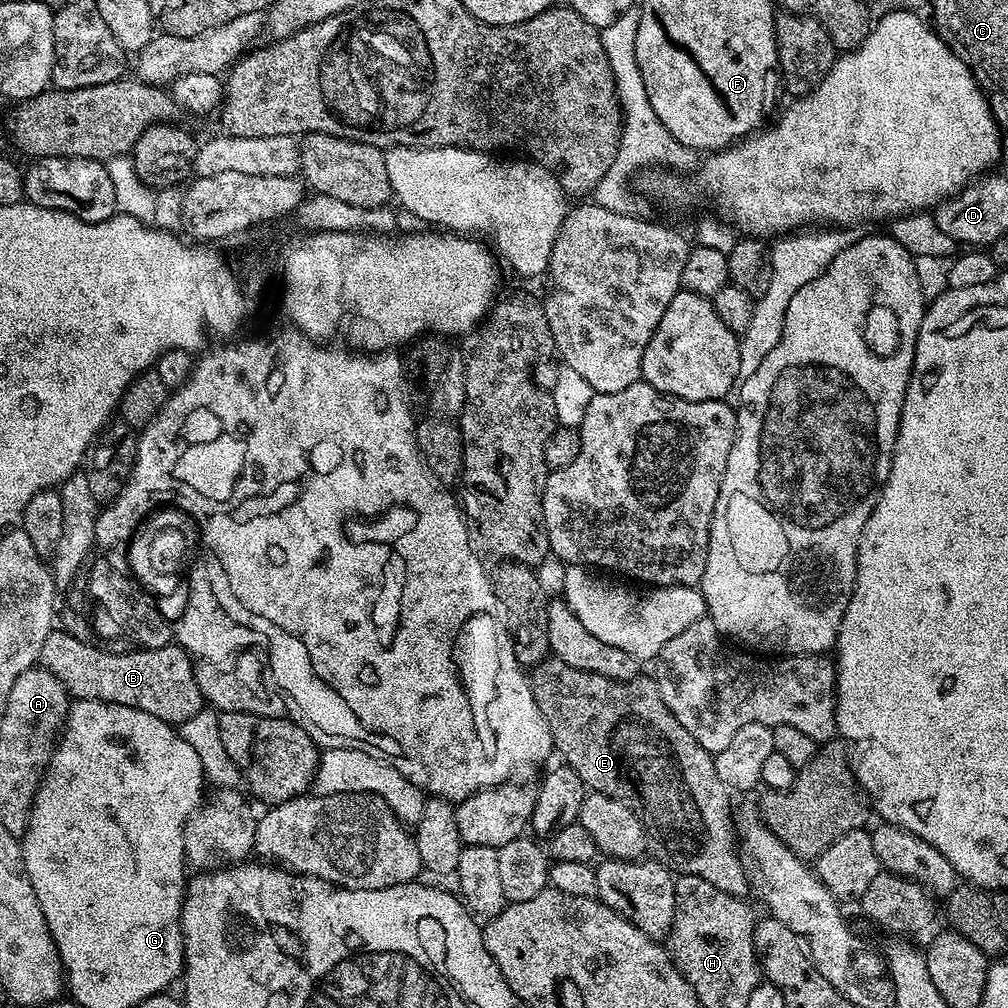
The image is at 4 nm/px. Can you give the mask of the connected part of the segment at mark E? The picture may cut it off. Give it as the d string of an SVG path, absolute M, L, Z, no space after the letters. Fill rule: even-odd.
M547 658L531 669L530 683L534 698L550 726L552 742L558 756L560 752L559 759L563 763L569 764L574 770L574 774L578 774L578 778L582 778L585 789L598 794L606 794L610 798L618 798L618 802L630 806L634 810L634 814L638 814L644 832L648 835L651 855L655 859L671 868L673 873L681 876L697 876L710 882L710 886L718 886L718 890L731 896L744 898L749 895L747 892L750 892L750 876L746 871L745 861L738 851L738 833L734 827L734 811L732 812L732 804L728 801L730 792L725 788L722 778L718 778L713 753L706 751L694 738L694 734L690 734L690 730L686 730L686 726L682 726L682 722L678 722L678 718L674 718L674 714L670 714L670 706L666 706L666 702L662 702L656 681L651 675L641 674L634 680L611 680L602 678L598 674L590 674L586 670L574 670L574 666L566 666L566 662L561 660Z

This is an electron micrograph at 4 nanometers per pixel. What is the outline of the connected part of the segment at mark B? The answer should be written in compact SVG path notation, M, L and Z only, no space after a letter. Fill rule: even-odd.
M53 630L40 651L39 663L45 670L56 675L69 697L130 706L134 710L146 710L173 726L184 724L206 707L204 695L196 681L193 657L175 643L170 642L165 648L146 648L135 650L136 652L103 652L102 649L95 648L94 645L87 644L79 638L79 635L67 630Z

